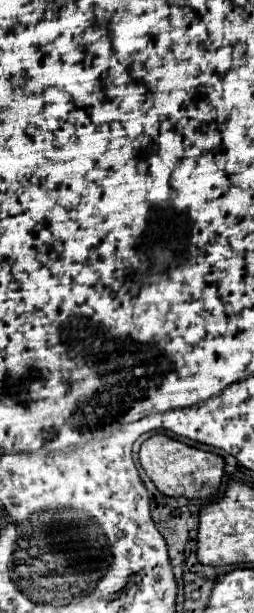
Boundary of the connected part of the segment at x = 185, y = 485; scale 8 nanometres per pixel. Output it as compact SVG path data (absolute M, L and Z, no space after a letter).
M154 434L140 448L140 464L154 486L164 496L184 496L184 498L210 498L216 494L224 474L224 458L214 452L204 452L178 442L166 434Z

